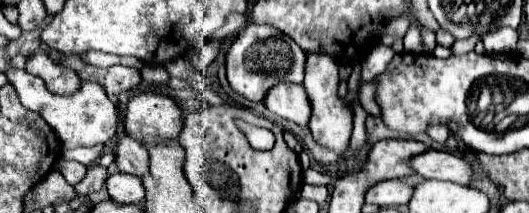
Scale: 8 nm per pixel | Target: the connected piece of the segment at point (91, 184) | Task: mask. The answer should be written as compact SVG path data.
M93 165L93 167L89 167L85 179L83 179L79 185L75 185L75 191L77 191L79 195L89 195L89 193L93 193L93 191L99 191L99 189L105 185L107 177L109 177L109 173L107 173L105 167Z

